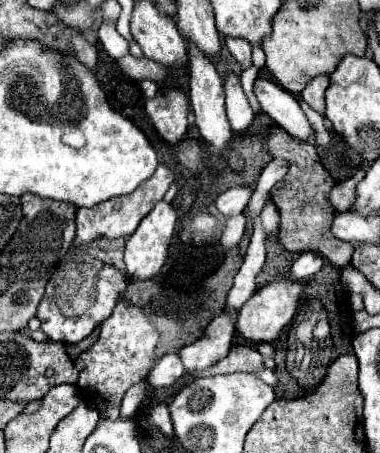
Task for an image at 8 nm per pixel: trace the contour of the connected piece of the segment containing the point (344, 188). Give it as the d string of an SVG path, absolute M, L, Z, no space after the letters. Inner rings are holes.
M364 169L356 171L350 179L342 181L342 183L336 183L330 191L330 203L334 205L336 211L346 211L350 209L352 201L356 199L356 185L360 183L360 179L364 177Z

